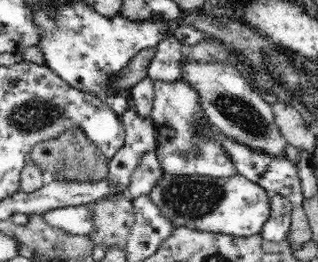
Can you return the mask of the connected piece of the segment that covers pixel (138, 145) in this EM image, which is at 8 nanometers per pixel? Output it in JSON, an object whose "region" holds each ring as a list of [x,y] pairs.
{"region":[[[127,108],[120,114],[120,119],[124,126],[124,146],[108,159],[108,180],[113,189],[117,187],[119,193],[125,194],[143,155],[157,151],[160,145],[168,142],[170,134],[167,125],[155,123],[151,116],[141,119],[136,110]]]}

